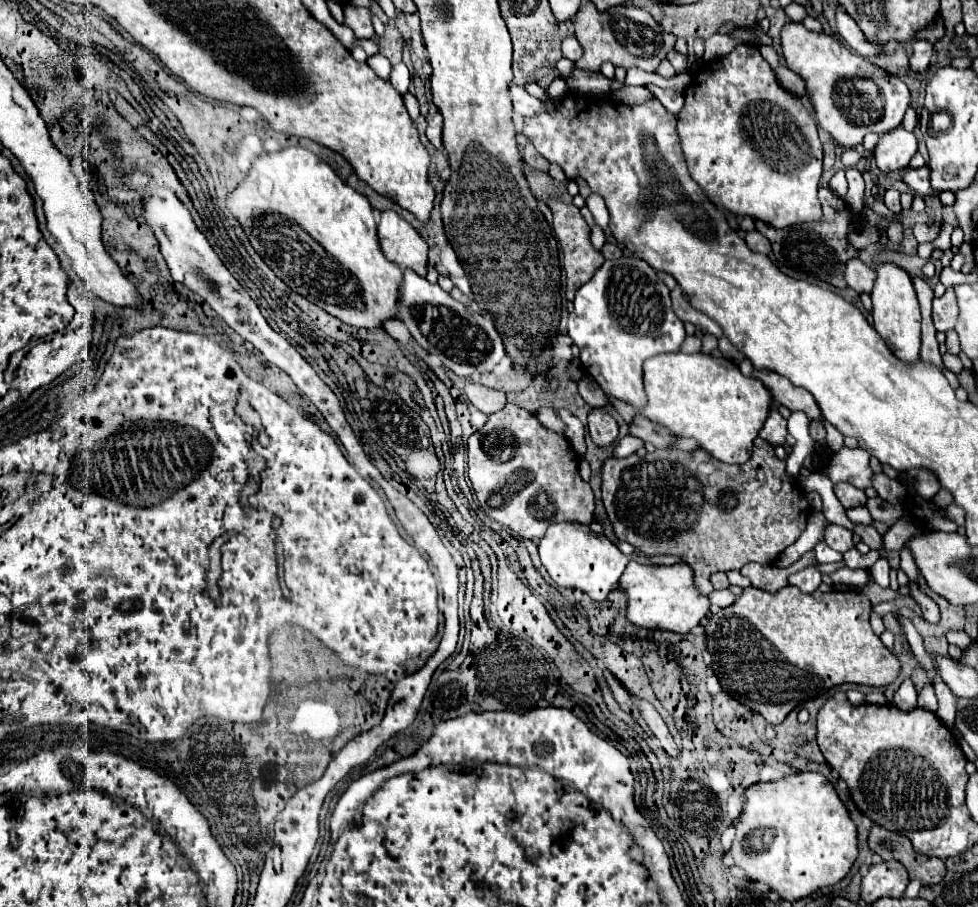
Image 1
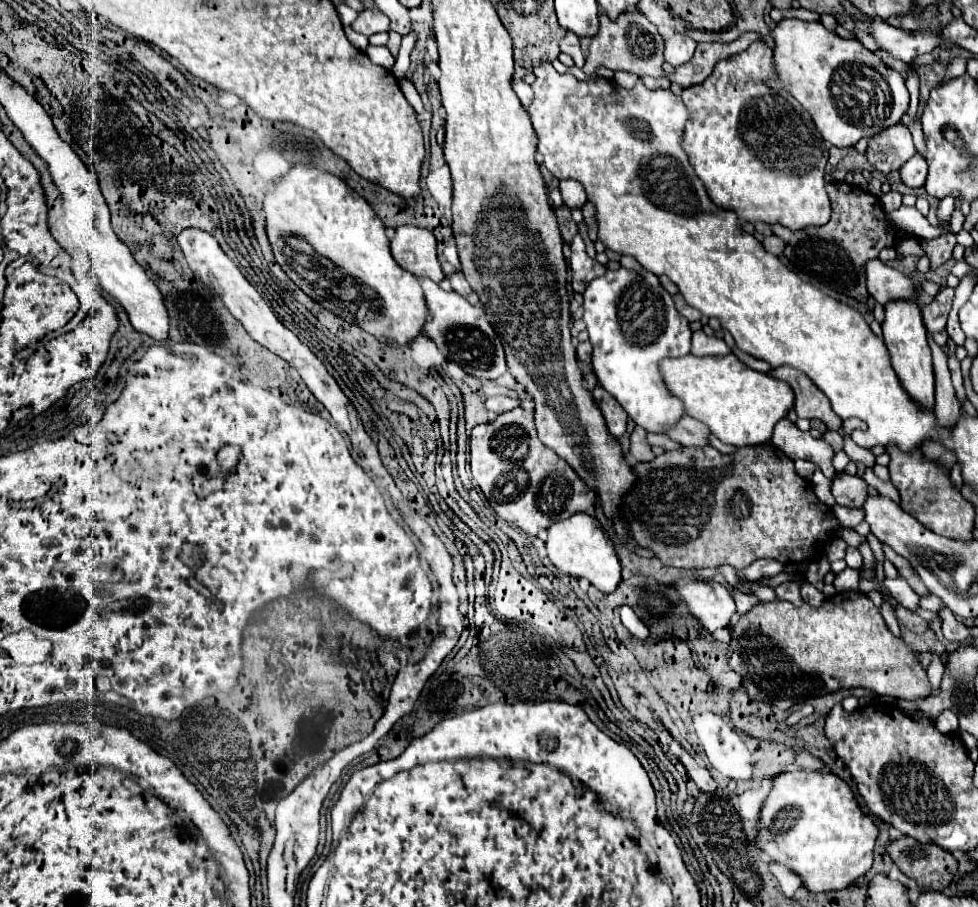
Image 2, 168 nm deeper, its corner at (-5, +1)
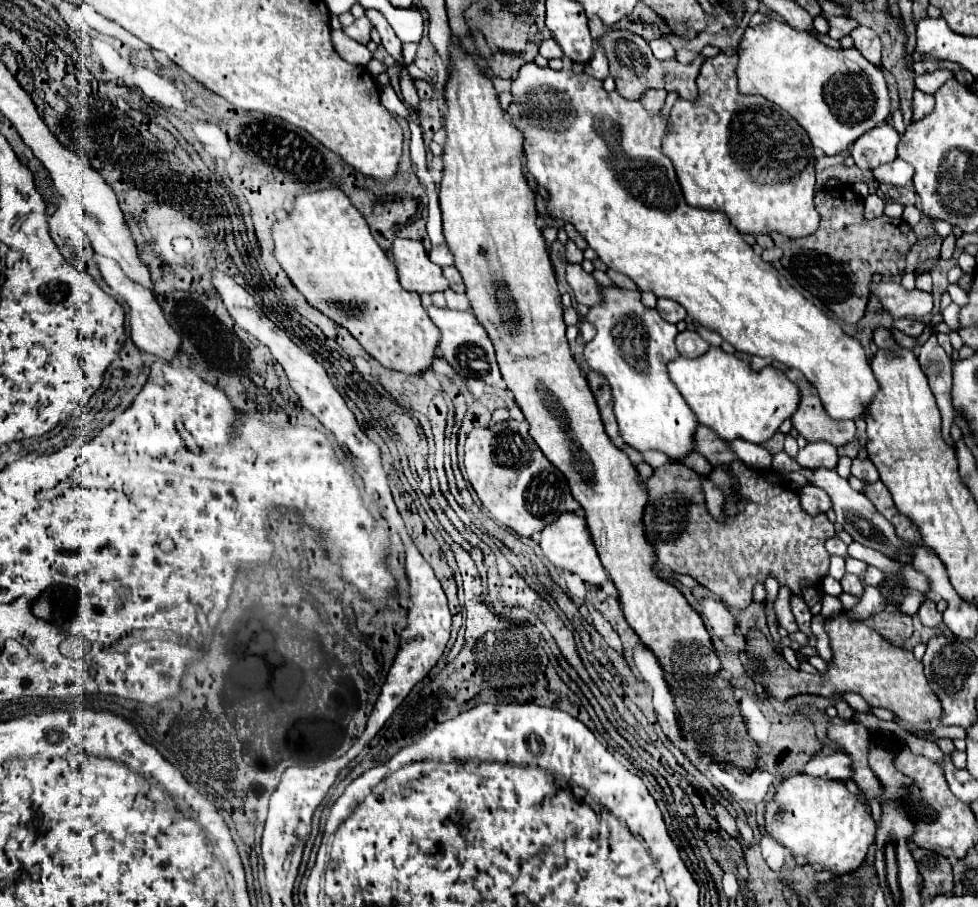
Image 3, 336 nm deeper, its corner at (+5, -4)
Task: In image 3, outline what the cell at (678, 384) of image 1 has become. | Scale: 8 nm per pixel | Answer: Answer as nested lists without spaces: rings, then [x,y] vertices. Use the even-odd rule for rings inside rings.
[[[712,347],[696,359],[678,357],[668,363],[668,377],[694,411],[700,425],[710,427],[724,441],[744,439],[750,443],[768,441],[784,419],[788,419],[800,401],[796,385],[788,381],[784,371],[764,367],[762,371],[750,369],[748,363]]]

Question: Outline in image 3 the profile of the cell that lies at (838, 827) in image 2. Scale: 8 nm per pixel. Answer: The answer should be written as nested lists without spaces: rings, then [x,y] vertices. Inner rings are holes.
[[[792,775],[780,783],[774,799],[768,801],[766,831],[794,857],[806,857],[808,865],[820,865],[830,873],[852,873],[856,871],[874,843],[876,823],[866,811],[866,805],[846,789],[842,781]]]

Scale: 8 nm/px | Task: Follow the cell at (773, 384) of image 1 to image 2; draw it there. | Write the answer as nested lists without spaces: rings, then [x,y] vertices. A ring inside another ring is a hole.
[[[780,366],[780,368],[772,370],[770,376],[786,380],[792,386],[792,390],[796,394],[794,410],[796,410],[798,418],[808,418],[808,420],[818,418],[828,426],[828,430],[842,428],[842,420],[832,412],[826,394],[806,374],[802,374],[796,368],[790,368],[790,366]]]

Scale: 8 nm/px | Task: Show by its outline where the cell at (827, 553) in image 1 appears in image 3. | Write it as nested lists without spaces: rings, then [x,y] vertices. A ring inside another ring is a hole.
[[[832,557],[830,559],[830,569],[828,569],[828,575],[834,577],[834,579],[842,579],[844,575],[844,559],[842,557]]]

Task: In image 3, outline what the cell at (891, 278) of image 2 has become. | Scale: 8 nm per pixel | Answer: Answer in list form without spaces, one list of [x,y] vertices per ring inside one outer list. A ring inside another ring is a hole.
[[[894,281],[870,283],[870,291],[878,297],[882,309],[890,313],[892,319],[924,317],[932,311],[932,295],[926,291],[908,291]]]

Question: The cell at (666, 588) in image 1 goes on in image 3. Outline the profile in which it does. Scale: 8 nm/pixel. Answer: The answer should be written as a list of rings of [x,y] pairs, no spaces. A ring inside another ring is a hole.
[[[702,599],[700,607],[702,607],[700,615],[710,625],[714,635],[722,637],[722,635],[732,635],[734,633],[736,621],[734,621],[734,617],[730,615],[730,611],[724,603],[720,603],[718,599]]]

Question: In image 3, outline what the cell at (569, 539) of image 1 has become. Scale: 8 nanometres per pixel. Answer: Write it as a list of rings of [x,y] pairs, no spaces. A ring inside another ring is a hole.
[[[564,513],[564,515],[560,515],[560,519],[556,519],[556,523],[548,525],[540,535],[540,547],[542,547],[544,557],[554,567],[576,573],[582,581],[586,581],[590,585],[600,587],[608,579],[608,573],[606,573],[606,569],[602,567],[600,559],[598,559],[598,551],[596,551],[596,547],[592,543],[586,521],[582,517],[578,517],[578,515],[574,515],[574,513]]]

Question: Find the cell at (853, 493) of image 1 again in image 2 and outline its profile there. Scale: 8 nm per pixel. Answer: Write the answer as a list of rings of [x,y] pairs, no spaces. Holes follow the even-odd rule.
[[[840,474],[834,482],[832,482],[832,496],[836,498],[836,502],[840,506],[848,506],[848,508],[860,508],[866,500],[866,482],[856,478],[856,476],[848,476],[848,474]]]

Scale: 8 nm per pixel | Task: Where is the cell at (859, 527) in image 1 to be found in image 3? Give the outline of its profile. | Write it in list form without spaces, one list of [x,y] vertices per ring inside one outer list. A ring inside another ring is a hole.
[[[924,597],[920,609],[918,609],[918,617],[922,621],[922,625],[926,627],[936,627],[938,623],[942,623],[942,615],[936,611],[936,603],[930,597]]]

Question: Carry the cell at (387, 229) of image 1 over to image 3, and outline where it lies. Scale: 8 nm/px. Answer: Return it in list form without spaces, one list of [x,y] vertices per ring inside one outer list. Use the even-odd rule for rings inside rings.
[[[394,239],[392,259],[398,269],[398,281],[404,289],[416,293],[434,293],[446,291],[448,281],[442,275],[442,269],[434,265],[420,241],[414,239]]]

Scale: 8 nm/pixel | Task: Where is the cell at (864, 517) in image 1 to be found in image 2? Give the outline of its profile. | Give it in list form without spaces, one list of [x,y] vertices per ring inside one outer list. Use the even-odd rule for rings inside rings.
[[[834,506],[834,514],[838,518],[838,522],[844,528],[854,528],[864,520],[864,510],[860,508],[842,508],[842,506]]]

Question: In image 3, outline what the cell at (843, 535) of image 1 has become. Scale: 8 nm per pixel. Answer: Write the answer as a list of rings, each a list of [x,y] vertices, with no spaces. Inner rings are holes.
[[[846,573],[844,577],[842,577],[842,589],[846,591],[846,593],[852,593],[852,595],[862,595],[862,591],[864,591],[864,585],[862,585],[862,581],[856,577],[856,575],[852,575],[852,573]]]

